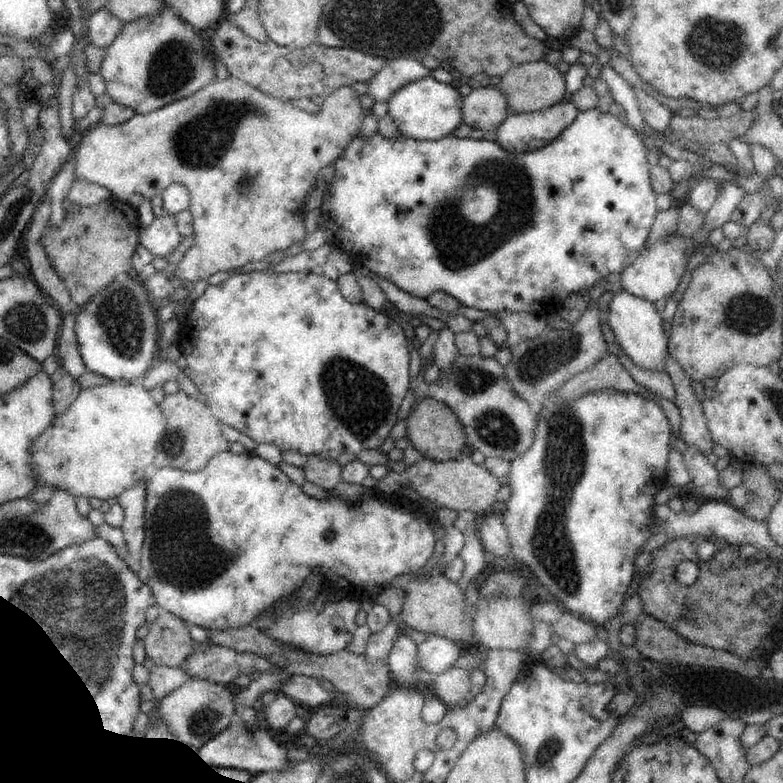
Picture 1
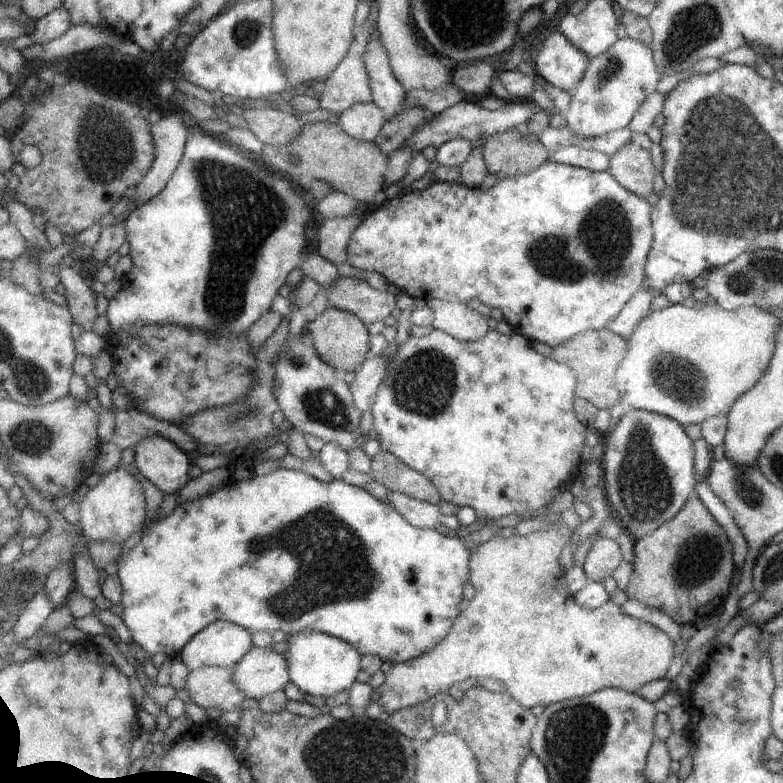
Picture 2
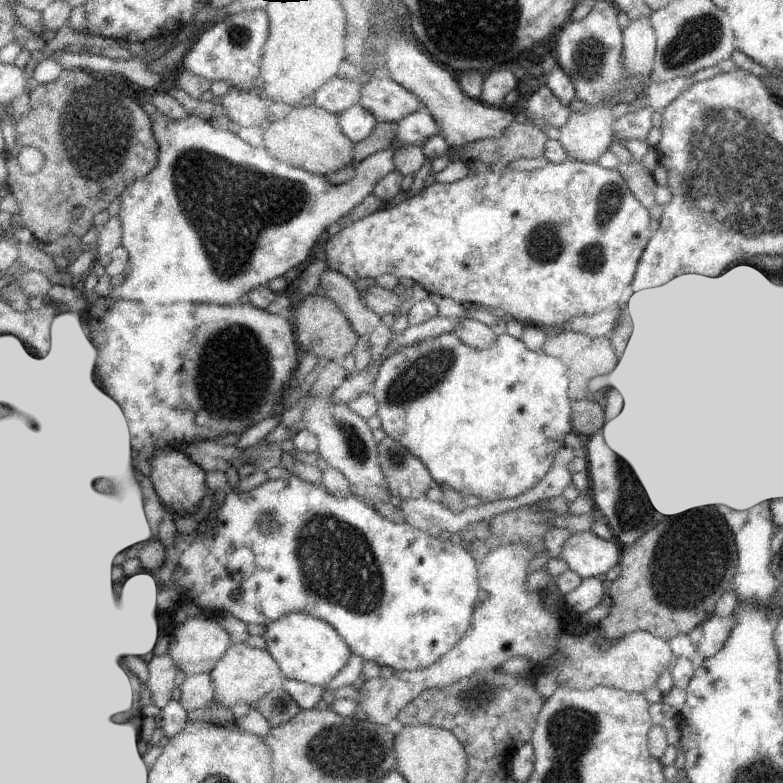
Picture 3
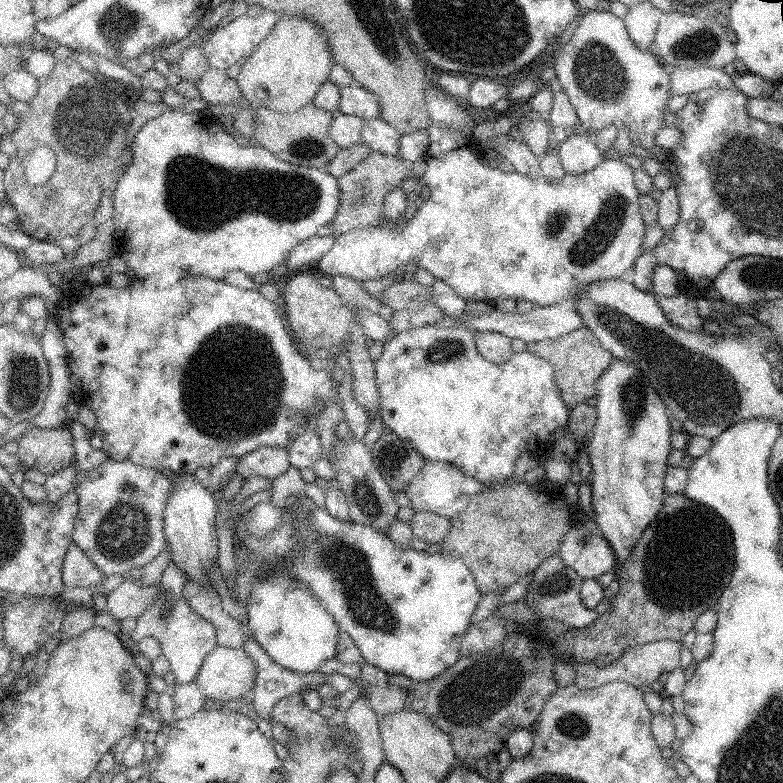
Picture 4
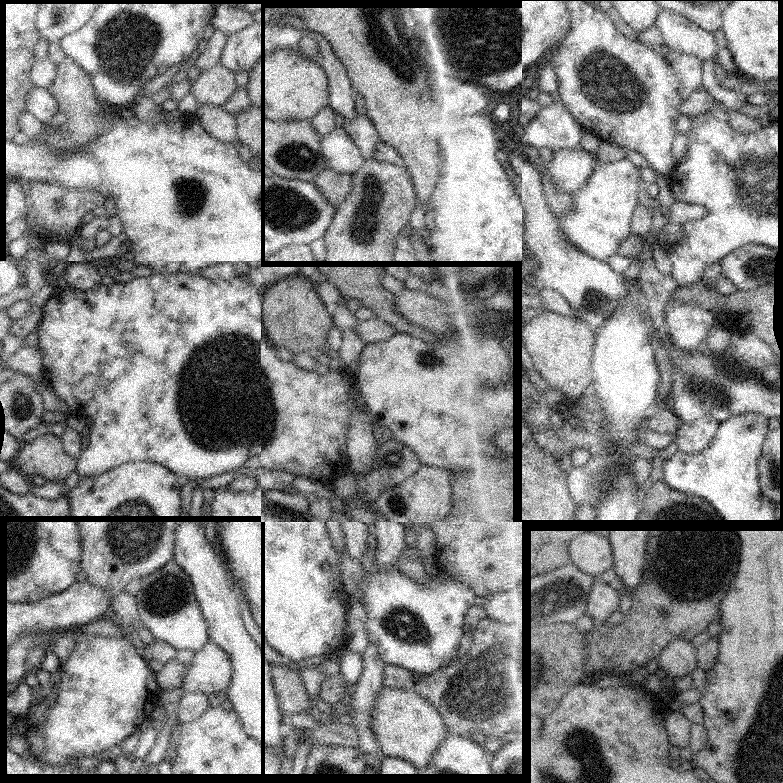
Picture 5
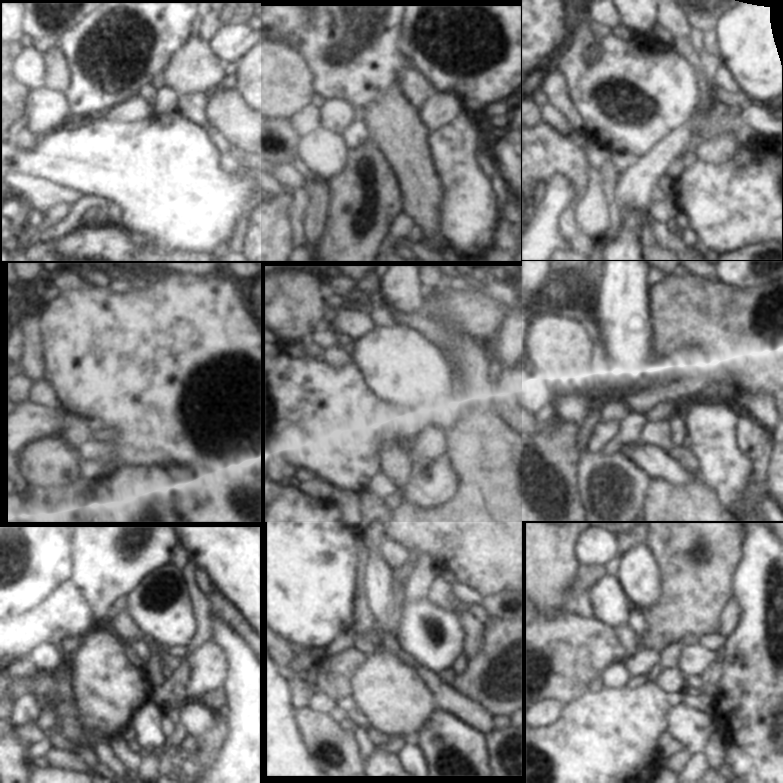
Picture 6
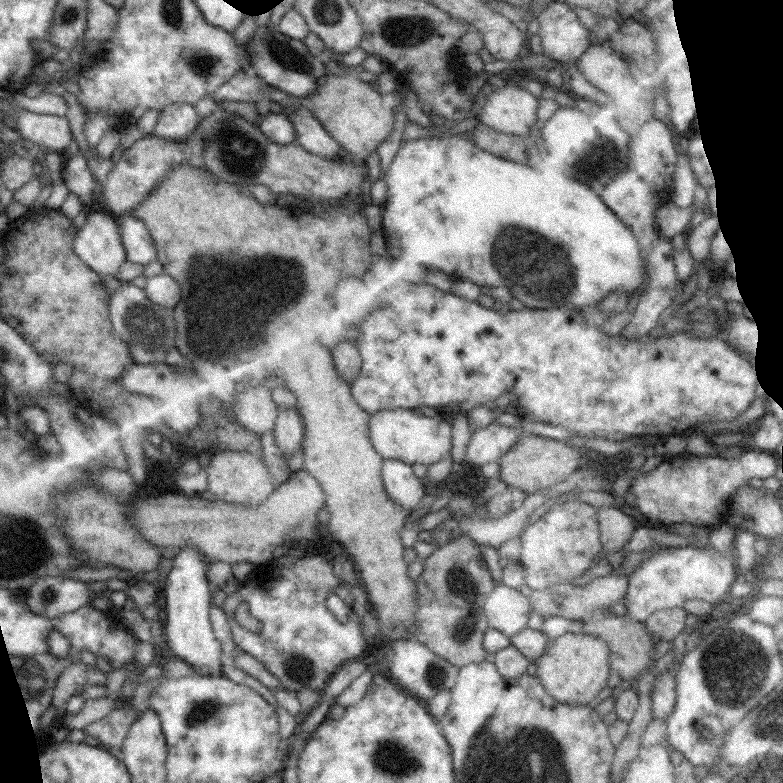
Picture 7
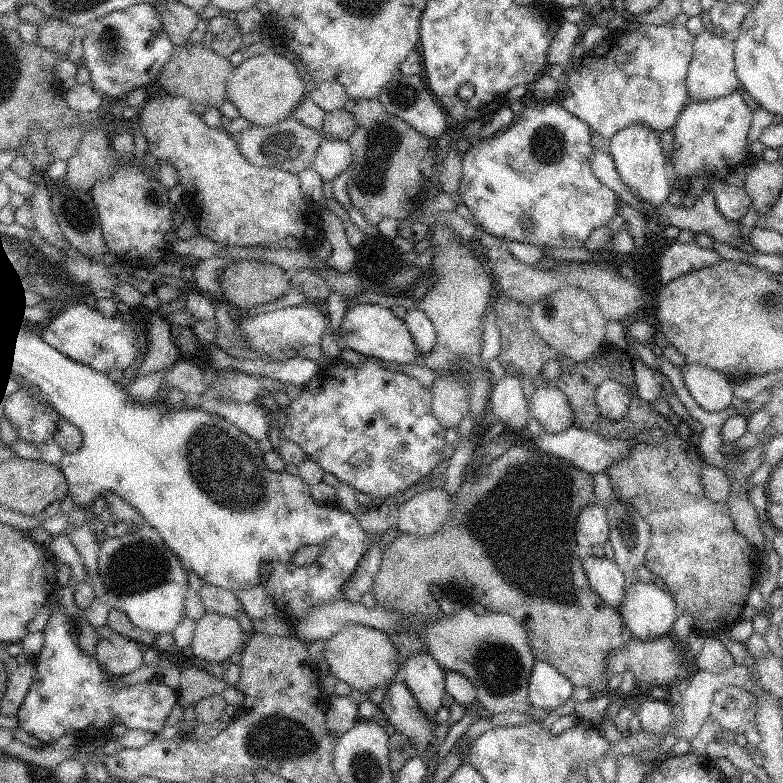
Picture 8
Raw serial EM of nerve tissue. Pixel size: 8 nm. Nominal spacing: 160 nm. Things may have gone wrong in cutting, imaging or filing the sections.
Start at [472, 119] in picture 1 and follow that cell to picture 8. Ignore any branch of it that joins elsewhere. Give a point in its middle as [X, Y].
[218, 636]

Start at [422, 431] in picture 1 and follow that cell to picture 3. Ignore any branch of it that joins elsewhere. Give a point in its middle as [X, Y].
[324, 330]

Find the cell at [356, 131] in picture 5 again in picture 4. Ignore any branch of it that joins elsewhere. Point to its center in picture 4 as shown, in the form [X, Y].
[379, 135]

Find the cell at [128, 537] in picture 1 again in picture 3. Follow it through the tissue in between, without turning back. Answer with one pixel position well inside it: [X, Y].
[602, 325]

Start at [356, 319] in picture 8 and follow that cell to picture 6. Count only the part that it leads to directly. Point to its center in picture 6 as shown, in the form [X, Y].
[402, 365]

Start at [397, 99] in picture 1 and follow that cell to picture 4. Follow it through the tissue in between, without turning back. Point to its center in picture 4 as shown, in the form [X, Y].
[298, 632]

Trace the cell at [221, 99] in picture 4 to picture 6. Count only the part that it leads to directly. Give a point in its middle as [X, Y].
[195, 69]

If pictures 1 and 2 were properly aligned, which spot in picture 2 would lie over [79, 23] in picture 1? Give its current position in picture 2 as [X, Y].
[675, 782]

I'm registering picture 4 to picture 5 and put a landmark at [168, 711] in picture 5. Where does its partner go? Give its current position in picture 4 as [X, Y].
[161, 714]

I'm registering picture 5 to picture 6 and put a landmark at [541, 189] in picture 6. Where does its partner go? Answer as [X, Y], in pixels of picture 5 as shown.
[542, 183]

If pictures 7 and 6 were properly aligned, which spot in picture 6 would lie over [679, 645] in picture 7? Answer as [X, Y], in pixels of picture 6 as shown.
[161, 88]

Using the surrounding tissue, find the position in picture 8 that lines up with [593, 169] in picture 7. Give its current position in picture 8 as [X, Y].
[155, 567]

